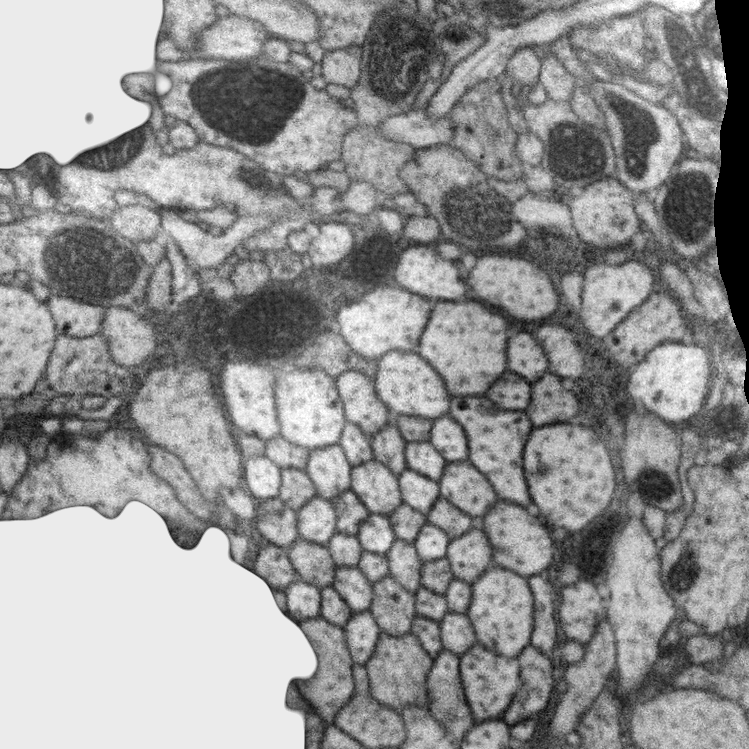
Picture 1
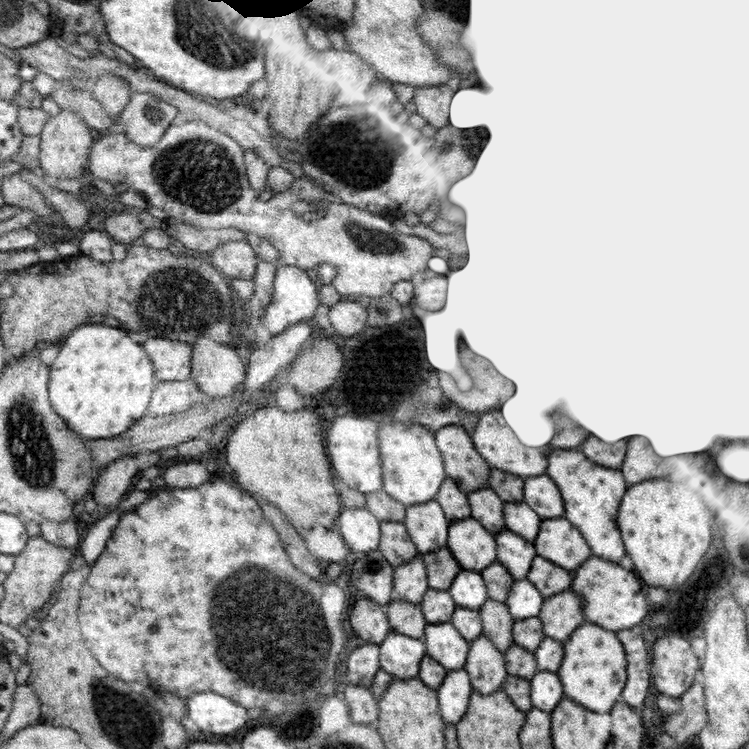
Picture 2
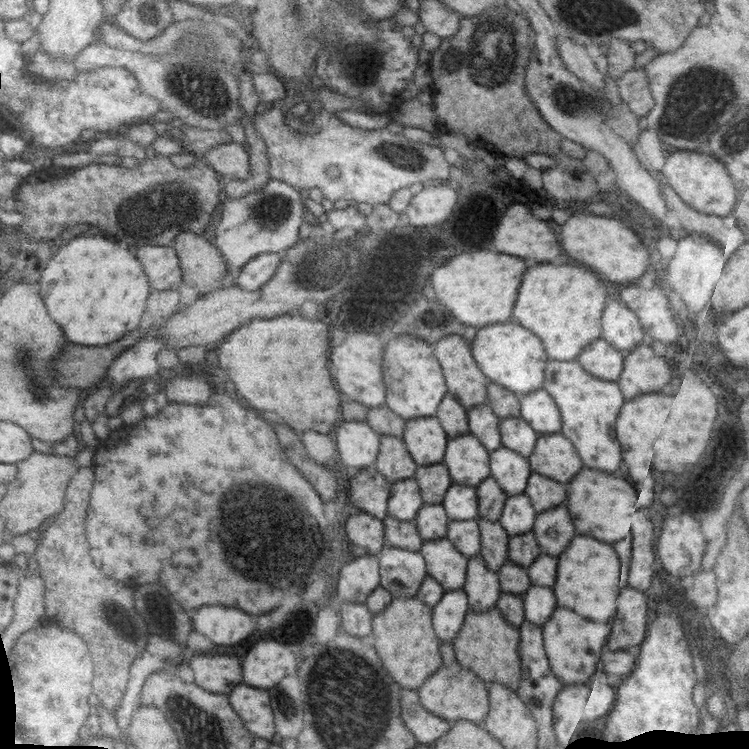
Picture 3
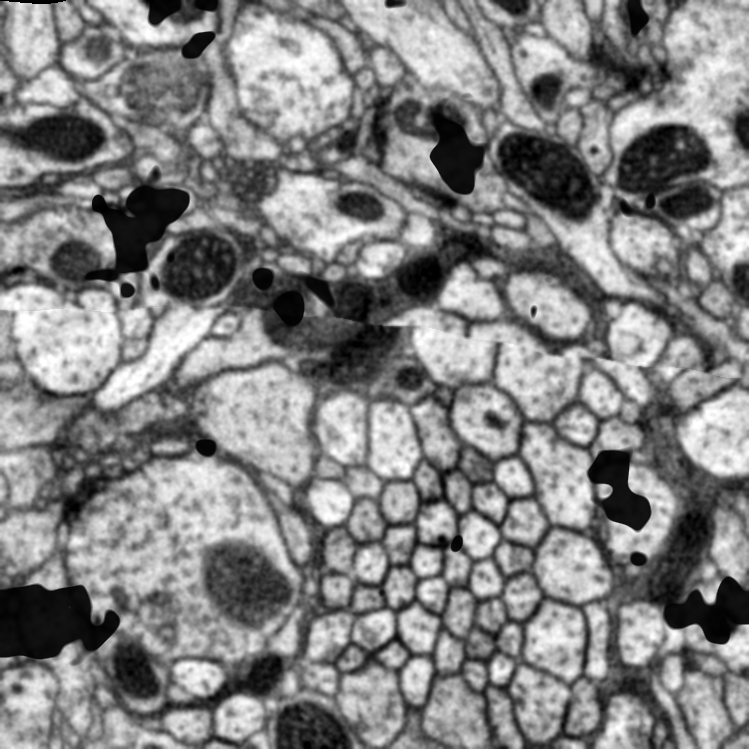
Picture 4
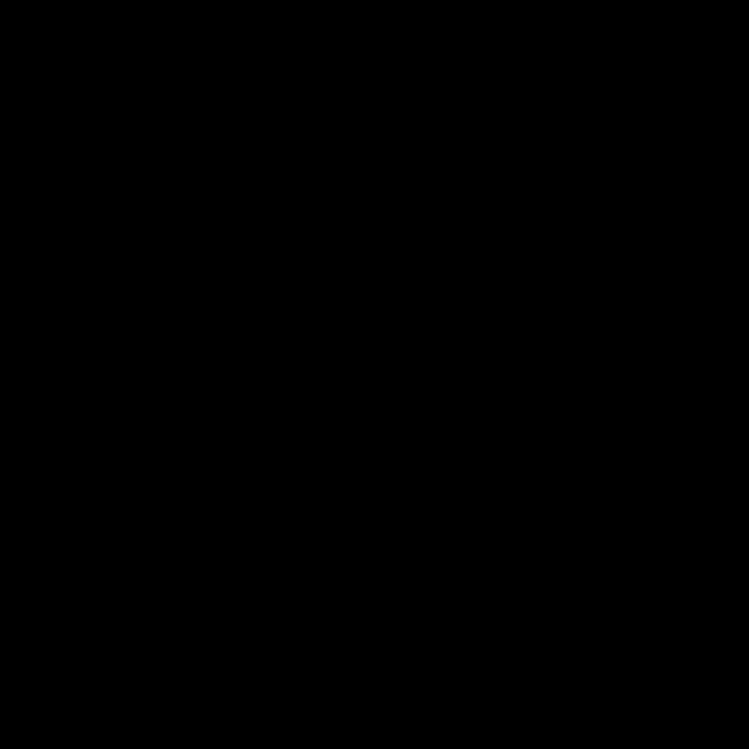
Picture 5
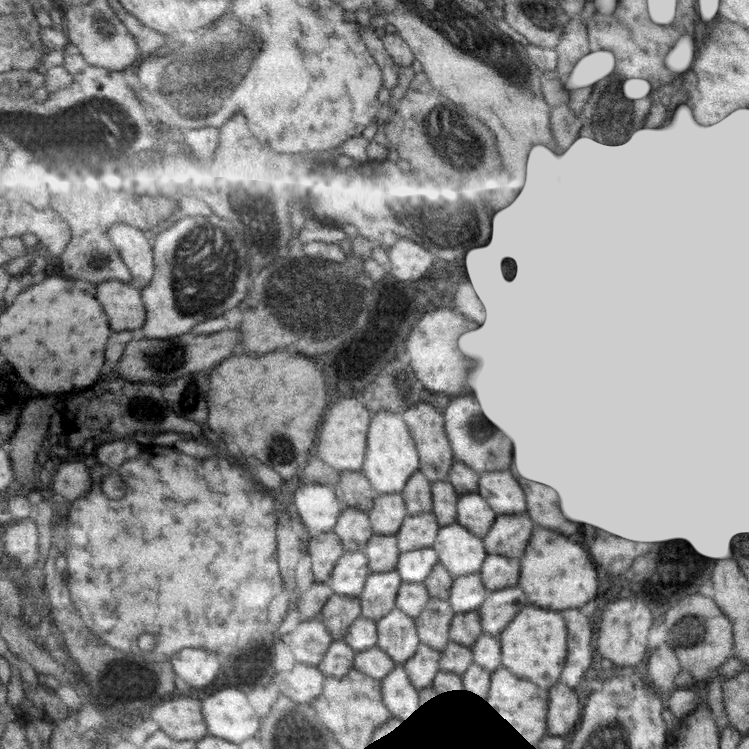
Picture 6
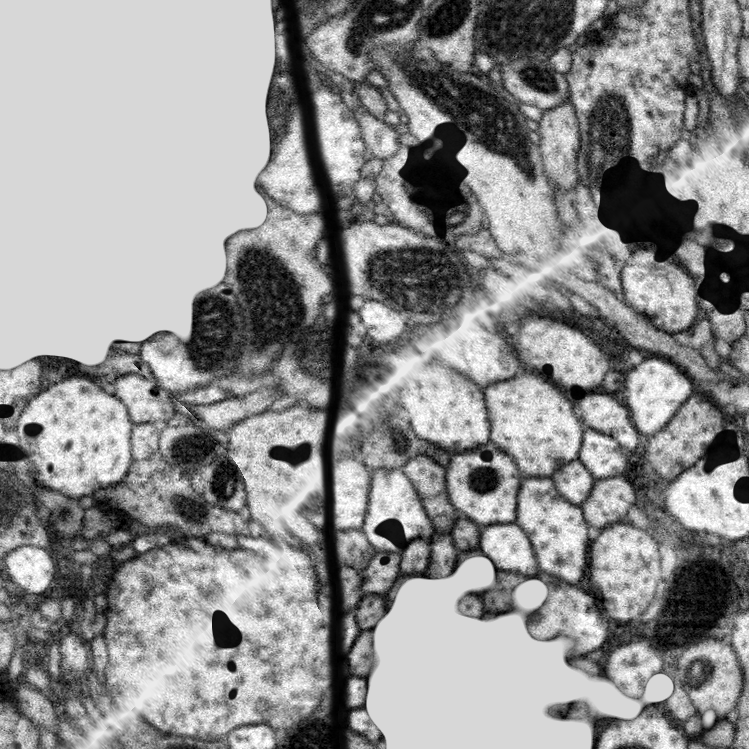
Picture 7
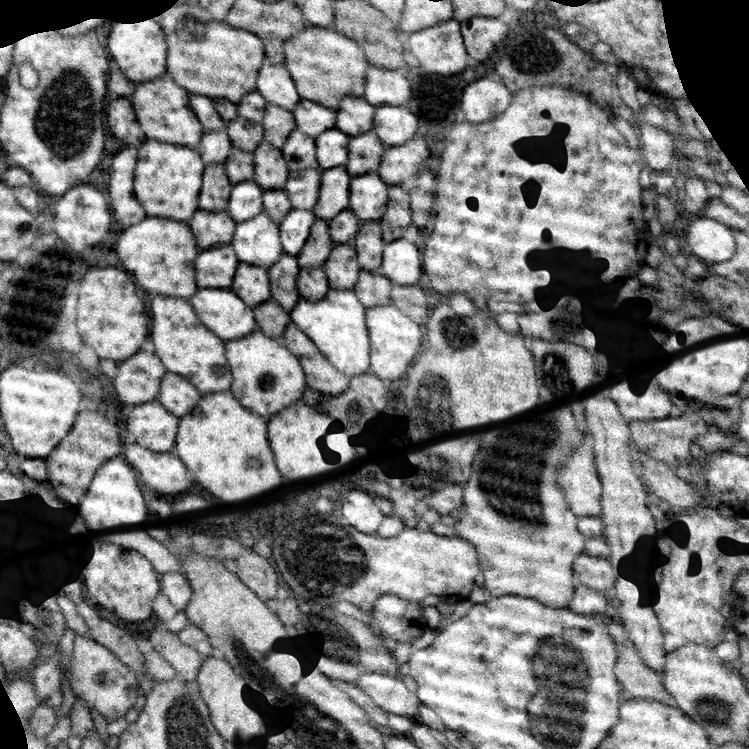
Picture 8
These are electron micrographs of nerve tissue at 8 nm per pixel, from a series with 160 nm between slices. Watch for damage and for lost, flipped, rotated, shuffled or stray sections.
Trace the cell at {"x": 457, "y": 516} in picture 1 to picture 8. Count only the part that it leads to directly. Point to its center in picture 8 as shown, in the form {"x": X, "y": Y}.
{"x": 216, "y": 227}

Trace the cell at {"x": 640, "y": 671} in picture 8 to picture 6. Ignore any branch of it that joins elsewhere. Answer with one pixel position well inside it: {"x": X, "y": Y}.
{"x": 148, "y": 40}

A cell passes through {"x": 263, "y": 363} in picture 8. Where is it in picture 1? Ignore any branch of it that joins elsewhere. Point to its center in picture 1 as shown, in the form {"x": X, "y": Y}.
{"x": 404, "y": 382}

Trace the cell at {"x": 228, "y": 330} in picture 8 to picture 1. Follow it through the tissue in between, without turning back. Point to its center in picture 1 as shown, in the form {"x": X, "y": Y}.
{"x": 449, "y": 439}

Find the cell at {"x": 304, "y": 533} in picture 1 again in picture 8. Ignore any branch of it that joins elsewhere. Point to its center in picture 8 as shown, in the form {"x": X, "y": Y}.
{"x": 366, "y": 196}

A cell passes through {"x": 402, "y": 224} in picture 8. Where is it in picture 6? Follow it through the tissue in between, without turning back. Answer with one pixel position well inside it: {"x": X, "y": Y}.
{"x": 326, "y": 549}

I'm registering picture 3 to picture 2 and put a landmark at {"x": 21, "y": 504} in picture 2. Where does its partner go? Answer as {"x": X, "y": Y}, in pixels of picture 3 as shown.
{"x": 18, "y": 412}

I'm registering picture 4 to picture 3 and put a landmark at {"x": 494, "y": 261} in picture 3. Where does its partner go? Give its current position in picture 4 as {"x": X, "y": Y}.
{"x": 439, "y": 315}

